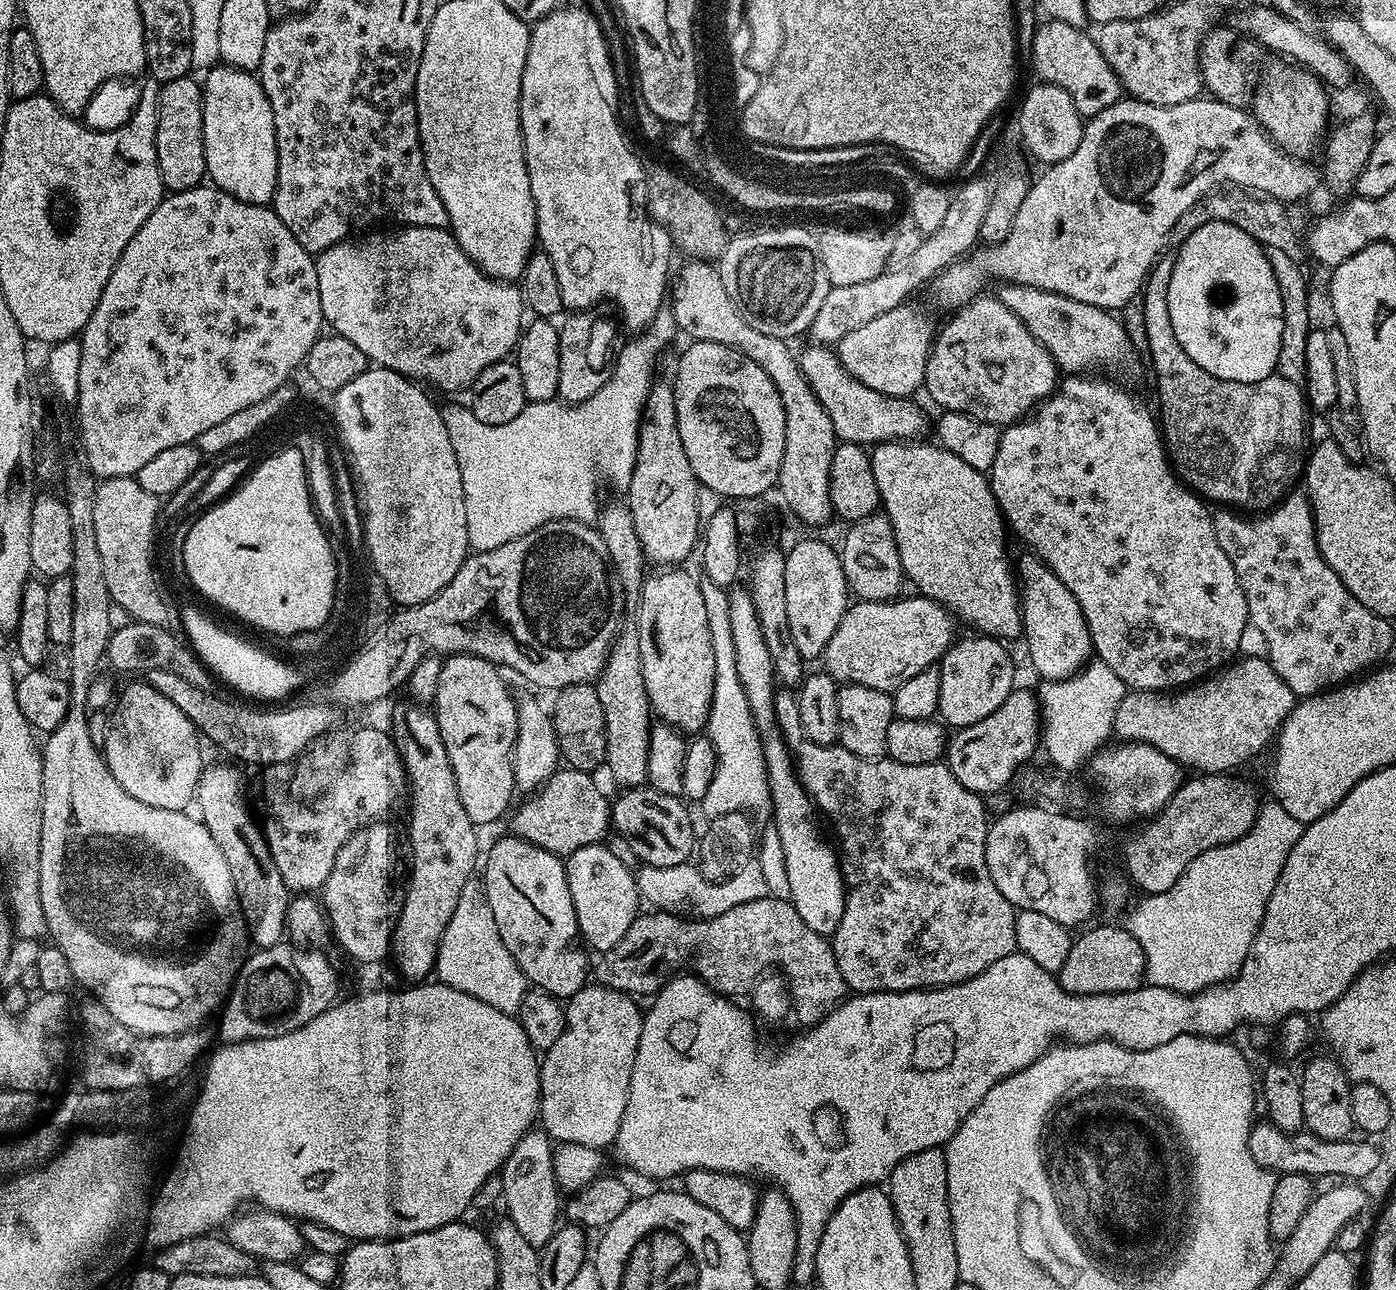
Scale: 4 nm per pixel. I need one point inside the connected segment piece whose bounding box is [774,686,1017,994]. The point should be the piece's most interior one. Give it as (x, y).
(920, 910)

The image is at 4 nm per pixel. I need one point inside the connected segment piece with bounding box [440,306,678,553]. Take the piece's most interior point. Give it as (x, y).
(545, 465)

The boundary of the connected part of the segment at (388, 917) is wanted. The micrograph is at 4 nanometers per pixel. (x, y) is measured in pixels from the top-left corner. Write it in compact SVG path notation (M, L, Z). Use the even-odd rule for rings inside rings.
M368 822L356 829L338 850L322 889L322 907L331 935L340 948L360 964L376 964L389 955L392 931L404 905L402 876L396 873L396 836L384 822Z

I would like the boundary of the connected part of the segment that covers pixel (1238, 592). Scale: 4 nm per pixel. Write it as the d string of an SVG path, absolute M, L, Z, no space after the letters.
M1072 374L1061 379L1058 394L1053 394L1036 405L1030 418L1017 420L1001 431L998 455L994 457L990 473L992 493L1007 527L1011 531L1013 528L1032 547L1029 549L1034 555L1044 561L1044 565L1059 578L1062 586L1074 594L1078 606L1082 606L1082 614L1086 618L1098 660L1114 670L1129 689L1145 692L1179 690L1225 667L1239 653L1238 642L1242 639L1242 630L1246 630L1250 622L1246 594L1242 594L1242 586L1238 582L1238 574L1234 574L1234 566L1230 566L1230 558L1226 558L1222 546L1218 546L1212 525L1213 513L1208 512L1209 505L1170 467L1166 445L1154 412L1152 417L1151 410L1138 397L1131 396L1126 389L1103 378L1108 379L1100 374Z

